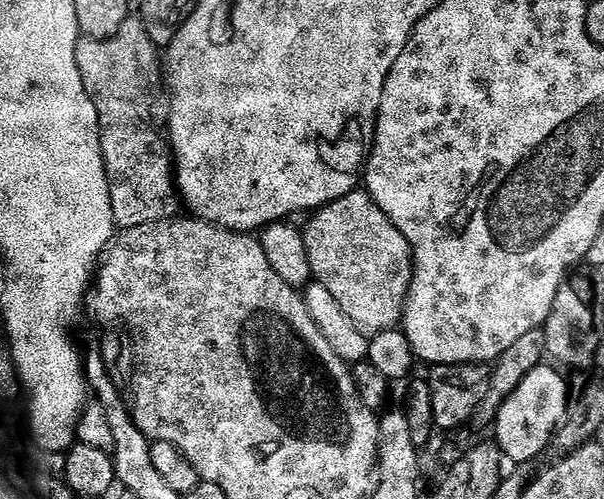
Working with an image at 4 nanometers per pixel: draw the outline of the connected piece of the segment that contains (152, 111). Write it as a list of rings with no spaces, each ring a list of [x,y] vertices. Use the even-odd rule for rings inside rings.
[[[131,17],[123,21],[123,29],[115,33],[115,37],[110,39],[86,39],[84,37],[77,40],[77,64],[79,73],[83,77],[85,91],[91,97],[91,101],[97,110],[99,125],[101,126],[101,148],[105,158],[105,172],[109,178],[109,192],[111,193],[111,209],[113,210],[113,221],[118,228],[128,229],[139,225],[151,225],[151,221],[163,221],[174,218],[178,214],[179,192],[175,182],[175,164],[173,152],[169,146],[169,97],[167,94],[167,83],[163,78],[163,59],[159,54],[159,48],[147,37],[147,29],[139,17]]]

